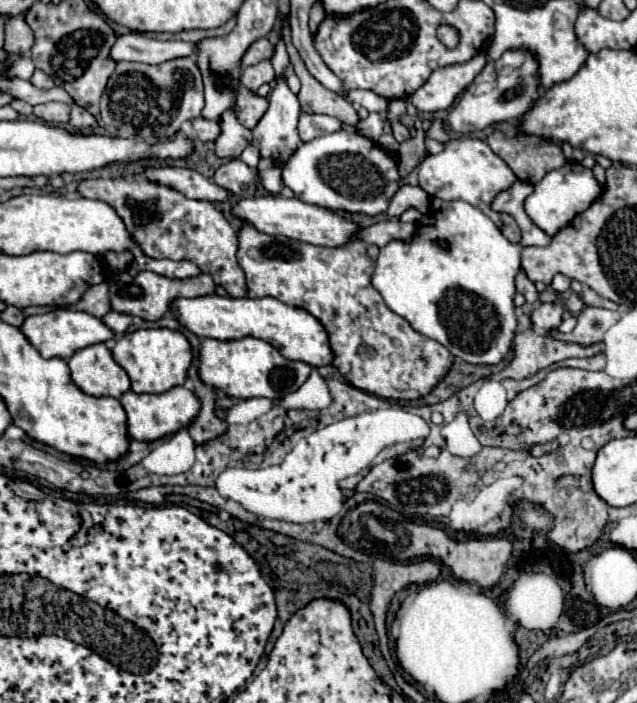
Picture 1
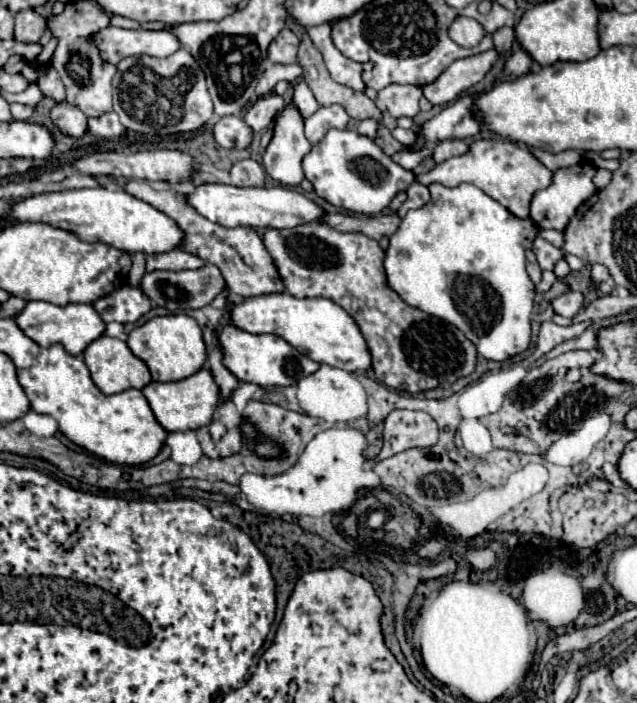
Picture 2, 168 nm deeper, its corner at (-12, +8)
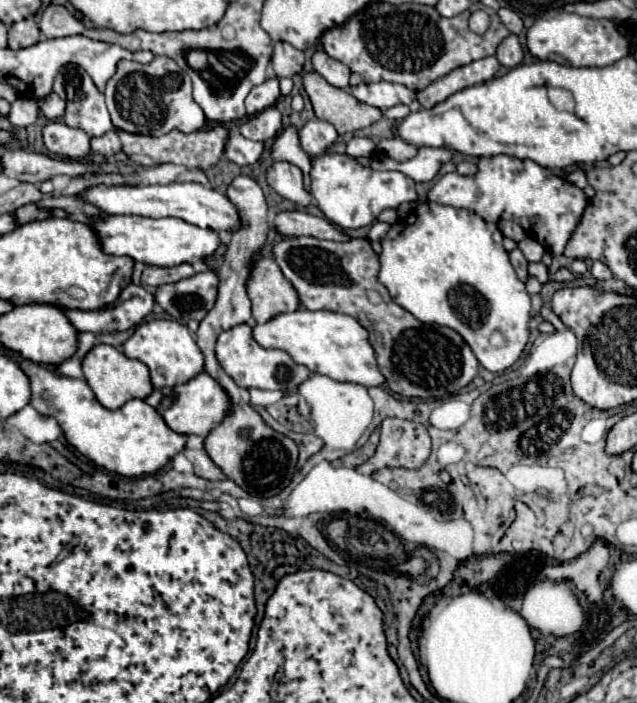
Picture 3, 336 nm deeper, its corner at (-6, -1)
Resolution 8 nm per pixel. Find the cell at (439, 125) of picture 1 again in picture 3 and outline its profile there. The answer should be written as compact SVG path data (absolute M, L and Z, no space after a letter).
M316 71L304 73L302 85L310 97L316 117L332 123L340 135L364 129L368 123L372 125L382 117L380 109L360 103L354 95L338 87L330 87L330 83L326 83L326 79L322 79Z

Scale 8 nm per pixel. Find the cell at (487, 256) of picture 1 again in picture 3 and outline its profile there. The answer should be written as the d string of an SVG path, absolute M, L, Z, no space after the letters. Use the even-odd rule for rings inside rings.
M426 201L422 203L422 209L416 207L410 215L390 227L390 231L382 239L379 263L378 280L388 289L390 297L400 307L410 311L418 321L444 325L460 333L484 369L500 373L518 361L522 349L528 343L530 295L510 263L510 257L504 249L504 235L500 233L496 223L484 221L474 211ZM494 333L500 333L506 341L490 343Z

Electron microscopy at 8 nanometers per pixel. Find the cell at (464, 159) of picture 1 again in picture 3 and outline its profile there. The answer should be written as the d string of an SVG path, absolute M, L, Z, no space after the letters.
M510 155L480 157L474 175L458 175L456 171L446 173L436 181L426 197L428 201L442 205L472 209L486 221L514 221L546 249L552 249L554 255L562 255L564 245L588 203L582 189L574 187L570 181L560 179L556 173L540 167L530 159L516 159Z

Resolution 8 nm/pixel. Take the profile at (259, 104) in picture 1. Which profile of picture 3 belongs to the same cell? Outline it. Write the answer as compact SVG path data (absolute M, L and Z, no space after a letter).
M268 107L258 115L250 117L240 125L240 133L252 141L268 141L274 139L276 133L282 129L282 115L276 107Z

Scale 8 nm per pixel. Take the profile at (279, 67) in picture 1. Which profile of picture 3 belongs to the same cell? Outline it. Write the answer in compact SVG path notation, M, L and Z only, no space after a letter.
M288 125L278 133L278 137L272 143L272 159L288 161L288 163L294 163L296 167L300 167L302 173L304 173L304 187L307 191L310 191L310 177L308 177L310 157L300 147L296 125Z

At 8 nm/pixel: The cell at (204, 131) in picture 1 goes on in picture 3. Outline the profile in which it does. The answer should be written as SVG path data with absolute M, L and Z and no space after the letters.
M230 133L224 147L224 157L236 165L252 165L258 161L264 145L242 137L240 133Z

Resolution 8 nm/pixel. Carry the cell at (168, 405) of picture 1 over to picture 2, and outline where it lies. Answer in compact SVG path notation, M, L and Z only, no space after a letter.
M206 368L178 382L150 382L148 386L142 388L142 392L148 398L158 422L168 432L188 432L188 430L198 430L202 426L208 426L212 422L212 414L220 400L220 388L214 382L212 372Z

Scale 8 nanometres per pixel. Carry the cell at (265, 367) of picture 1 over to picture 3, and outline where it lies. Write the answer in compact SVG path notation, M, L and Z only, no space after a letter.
M242 323L236 325L228 331L222 331L216 343L216 357L222 369L238 383L238 387L258 387L258 389L268 389L268 391L296 391L300 383L304 383L310 377L310 371L298 363L292 361L292 357L286 351L278 349L264 349L260 347L252 335L250 335L250 325Z

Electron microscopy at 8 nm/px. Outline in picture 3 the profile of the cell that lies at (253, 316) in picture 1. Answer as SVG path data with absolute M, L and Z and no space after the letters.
M296 309L292 313L274 315L266 323L252 325L252 337L262 347L286 351L298 365L308 367L314 373L328 375L336 381L358 383L364 387L384 385L384 377L378 371L374 351L368 343L368 331L350 315L334 311L308 311Z

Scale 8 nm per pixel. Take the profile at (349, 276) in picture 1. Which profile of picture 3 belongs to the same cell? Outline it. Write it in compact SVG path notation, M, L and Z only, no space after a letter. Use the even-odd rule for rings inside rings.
M284 237L282 241L274 243L272 247L274 261L278 263L284 277L292 283L292 287L298 293L300 305L304 309L330 309L338 313L346 313L354 317L368 333L370 333L370 345L376 353L376 361L380 367L380 373L386 377L386 385L392 393L408 397L408 399L444 399L462 387L466 387L478 373L478 359L470 351L468 343L452 329L440 325L428 325L418 321L414 315L410 315L406 309L396 305L386 287L378 283L378 255L372 251L368 239L350 239L346 243L336 241L324 241L316 237ZM370 291L376 291L380 295L380 305L370 303Z

